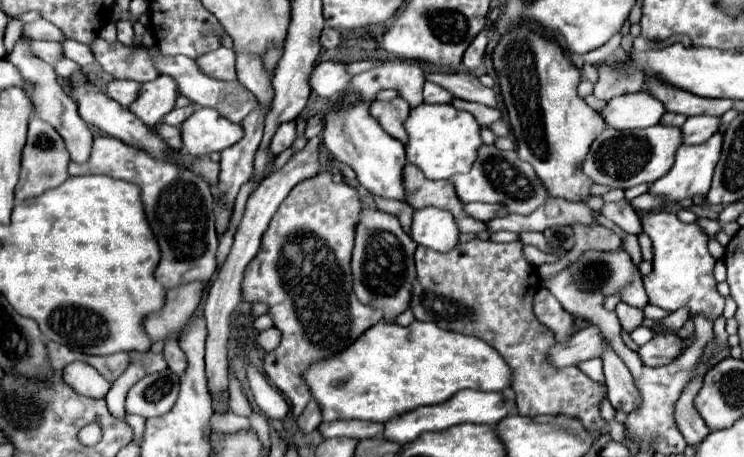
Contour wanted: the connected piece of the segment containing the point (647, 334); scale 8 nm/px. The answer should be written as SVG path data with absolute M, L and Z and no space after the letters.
M638 326L630 336L632 336L632 340L634 340L638 346L642 346L642 344L646 344L648 340L652 340L652 336L654 336L654 334L652 334L652 330L650 330L650 328Z

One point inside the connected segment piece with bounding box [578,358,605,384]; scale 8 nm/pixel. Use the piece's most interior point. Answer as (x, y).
(594, 370)

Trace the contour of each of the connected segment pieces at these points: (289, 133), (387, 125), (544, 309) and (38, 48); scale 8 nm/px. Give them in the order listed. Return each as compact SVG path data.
M292 120L292 122L282 124L282 126L278 128L278 132L274 134L272 144L270 144L270 146L272 146L272 152L274 152L274 154L280 154L282 150L290 148L294 140L296 140L296 122Z
M396 96L390 102L382 102L382 100L374 100L370 106L370 114L380 122L380 126L396 140L402 140L402 144L406 144L406 132L404 132L404 120L408 118L410 106L406 100L402 100L400 96Z
M540 288L534 296L534 314L544 326L554 330L558 342L566 342L570 338L572 324L568 324L568 314L546 288Z
M30 40L30 52L38 58L42 58L44 62L48 62L48 58L60 58L60 44L58 42L48 42L48 40Z

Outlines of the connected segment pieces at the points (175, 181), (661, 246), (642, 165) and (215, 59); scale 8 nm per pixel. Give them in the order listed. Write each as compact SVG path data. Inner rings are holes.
M96 136L88 162L70 162L68 172L70 176L110 174L112 178L122 178L140 186L144 212L162 254L154 272L156 280L166 290L188 282L202 282L208 286L212 274L216 272L218 238L214 230L214 198L206 180L176 160L152 158L148 152L128 146L114 136Z
M654 212L642 216L642 228L654 244L654 268L644 278L650 304L670 312L688 306L690 318L696 312L704 312L704 316L716 320L724 310L724 298L716 290L716 280L712 276L716 260L708 252L708 236L702 232L702 228L696 222L680 222L672 212Z
M650 126L644 130L612 130L606 128L590 146L584 158L582 172L596 184L610 188L632 188L638 184L652 184L662 178L674 164L676 148L680 146L680 130L672 126Z
M218 48L216 52L208 52L200 58L196 58L198 68L216 80L236 80L236 54L228 48Z

